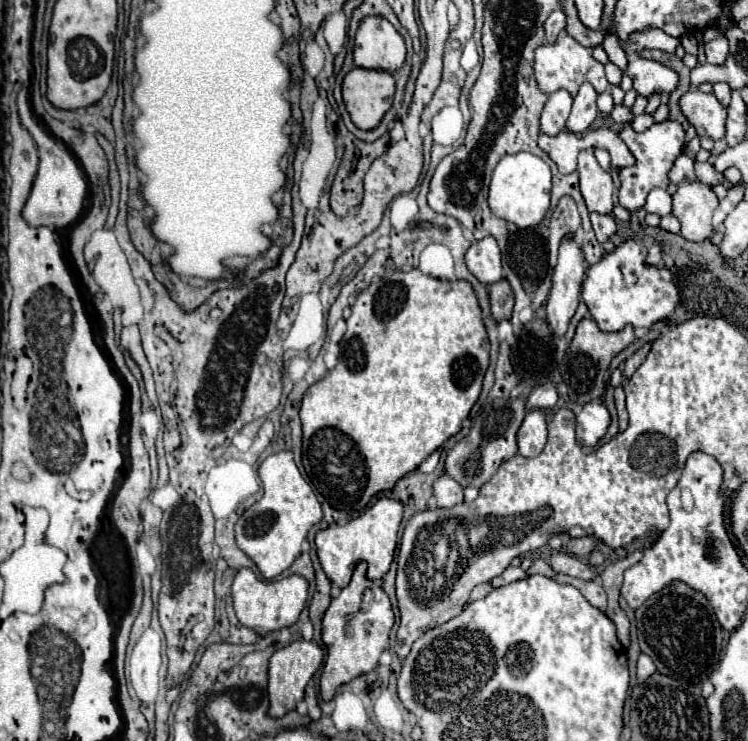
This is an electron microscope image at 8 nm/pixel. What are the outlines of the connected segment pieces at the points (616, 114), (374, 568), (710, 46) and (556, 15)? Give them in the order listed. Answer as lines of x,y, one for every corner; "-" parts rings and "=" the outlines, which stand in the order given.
615,105
615,109
611,111
611,119
617,121
617,123
631,123
633,121
633,113
625,105
=
381,497
375,505
371,505
359,517
353,517
345,523
333,523
327,529
317,531
317,535
315,535
317,555
319,555
321,567
327,573
327,577
333,583
337,583
339,587
345,587
351,581
351,575
353,575
353,569
357,567
357,563
367,561
367,565
369,565
367,577
371,581
381,579
389,571
389,565
395,555
401,517
403,517
403,503
397,499
=
717,37
713,41
709,41
705,45
705,53
707,53
707,63
711,65
721,65
725,63
727,55
729,55
729,45
727,45
727,39
725,37
=
559,7
559,9
555,9
555,11
549,15
549,19
545,21
545,41
547,41
549,45
553,45
563,29
565,29
565,9

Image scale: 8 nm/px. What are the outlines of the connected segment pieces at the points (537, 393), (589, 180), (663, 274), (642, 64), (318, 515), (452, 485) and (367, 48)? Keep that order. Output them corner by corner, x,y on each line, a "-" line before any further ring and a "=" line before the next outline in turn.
547,381
539,385
527,399
527,411
529,409
547,409
557,403
557,387
553,381
=
585,149
579,153
579,185
587,209
599,215
613,213
613,181
607,171
603,171
593,155
593,149
=
627,239
615,247
615,251
605,253
599,263
589,267
581,289
581,301
587,305
601,331
621,331
625,325
651,329
655,323
673,315
679,303
673,273
661,265
647,265
645,257
647,247
641,241
=
643,57
629,59
627,75
633,79
633,89
643,97
649,97
653,93
667,97
677,89
679,83
679,75
673,69
=
289,449
269,455
259,467
259,477
265,489
263,499
239,517
235,535
239,549
255,561
263,577
273,579
301,555
301,543
309,529
323,519
323,509
309,483
301,477
=
441,475
435,481
433,493
437,497
437,507
453,507
457,503
463,503
463,487
449,475
=
365,17
355,37
355,65
395,73
405,63
405,41
383,17

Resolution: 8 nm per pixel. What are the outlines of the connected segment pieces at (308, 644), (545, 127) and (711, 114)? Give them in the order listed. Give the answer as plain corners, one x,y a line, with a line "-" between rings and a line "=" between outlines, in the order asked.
299,639
273,653
269,661
269,701
271,701
269,715
271,717
283,717
287,711
295,709
295,705
303,699
305,685
315,675
321,663
323,663
323,651
315,641
=
559,89
553,95
549,95
541,115
541,131
547,135
557,135
559,131
563,131
569,119
571,105
573,105
573,97
565,89
=
689,91
681,97
681,109
691,125
695,125
697,135
707,135
713,141
725,137
725,115
727,107
719,103
713,93

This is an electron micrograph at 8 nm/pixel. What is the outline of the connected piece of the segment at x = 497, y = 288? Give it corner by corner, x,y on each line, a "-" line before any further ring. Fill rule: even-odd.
501,279
489,287
489,297
491,297
491,313
497,321
509,319
513,311
513,291
507,279

